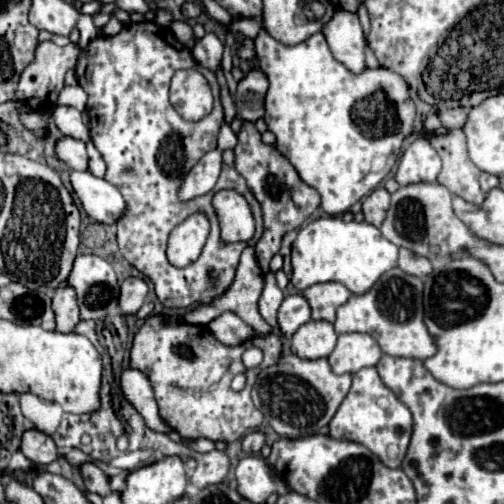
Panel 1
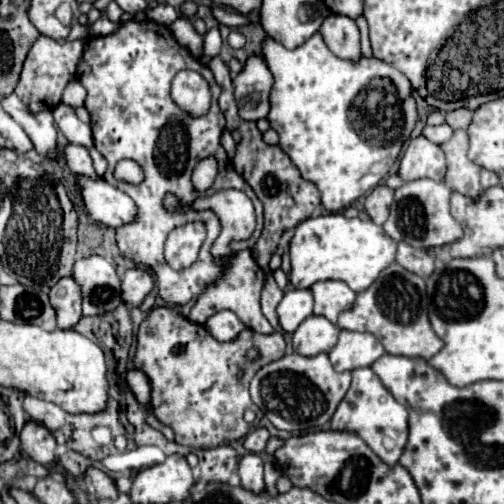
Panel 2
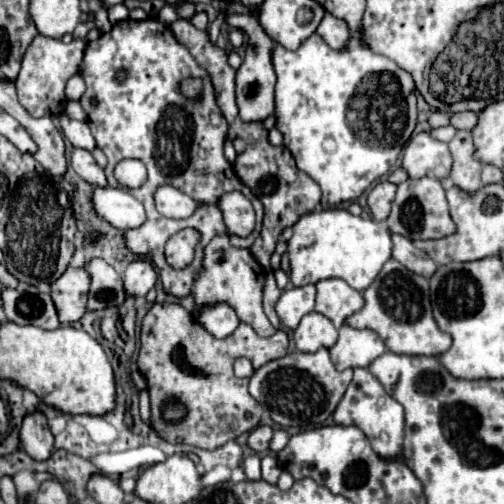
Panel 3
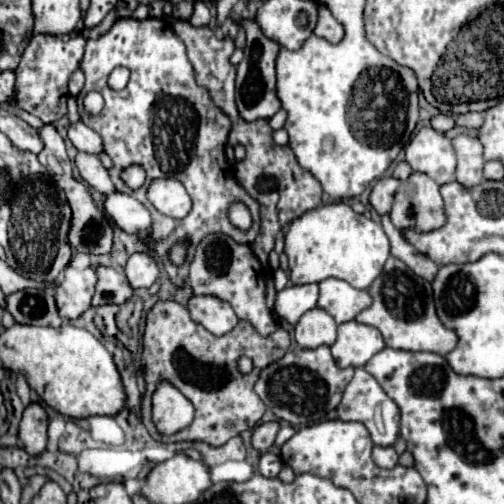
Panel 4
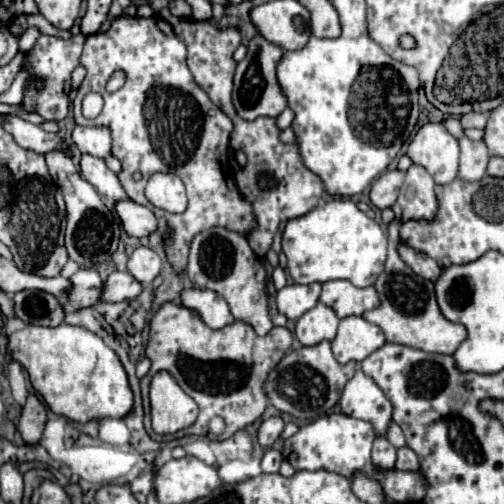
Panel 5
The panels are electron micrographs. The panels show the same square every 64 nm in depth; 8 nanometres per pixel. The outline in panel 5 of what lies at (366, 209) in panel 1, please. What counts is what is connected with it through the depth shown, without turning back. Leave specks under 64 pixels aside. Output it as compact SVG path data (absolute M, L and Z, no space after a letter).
M394 168L394 170L386 170L380 178L376 178L372 184L372 190L370 190L372 204L378 206L380 210L390 208L396 202L396 196L404 182L404 176L406 176L406 172Z

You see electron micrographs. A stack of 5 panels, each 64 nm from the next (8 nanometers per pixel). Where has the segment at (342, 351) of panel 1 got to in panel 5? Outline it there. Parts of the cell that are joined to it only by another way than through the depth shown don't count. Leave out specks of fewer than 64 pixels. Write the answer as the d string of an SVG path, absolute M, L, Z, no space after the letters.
M346 316L340 320L338 334L332 340L332 352L342 364L348 360L362 362L374 350L382 348L384 342L384 332L376 324L362 316Z

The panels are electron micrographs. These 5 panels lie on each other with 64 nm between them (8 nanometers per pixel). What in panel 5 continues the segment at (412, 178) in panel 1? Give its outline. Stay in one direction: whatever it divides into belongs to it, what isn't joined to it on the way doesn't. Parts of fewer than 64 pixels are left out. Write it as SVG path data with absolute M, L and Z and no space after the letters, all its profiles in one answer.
M428 122L416 132L406 154L412 158L414 164L424 166L436 184L448 184L458 176L458 152L458 140L446 132L442 122Z

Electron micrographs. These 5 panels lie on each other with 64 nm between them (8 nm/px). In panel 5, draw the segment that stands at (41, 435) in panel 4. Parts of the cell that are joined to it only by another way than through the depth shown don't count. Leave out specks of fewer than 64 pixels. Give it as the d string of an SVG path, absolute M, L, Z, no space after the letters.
M28 394L28 400L22 408L22 416L18 422L18 430L24 438L26 444L38 444L42 430L46 424L46 408L44 404L38 400L36 394Z

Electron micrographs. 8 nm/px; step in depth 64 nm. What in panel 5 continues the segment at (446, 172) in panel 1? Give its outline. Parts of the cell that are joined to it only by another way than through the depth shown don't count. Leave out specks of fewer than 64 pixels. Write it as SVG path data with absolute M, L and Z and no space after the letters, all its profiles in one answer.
M460 138L460 178L466 182L476 182L486 174L490 154L486 144L474 142L470 138Z

